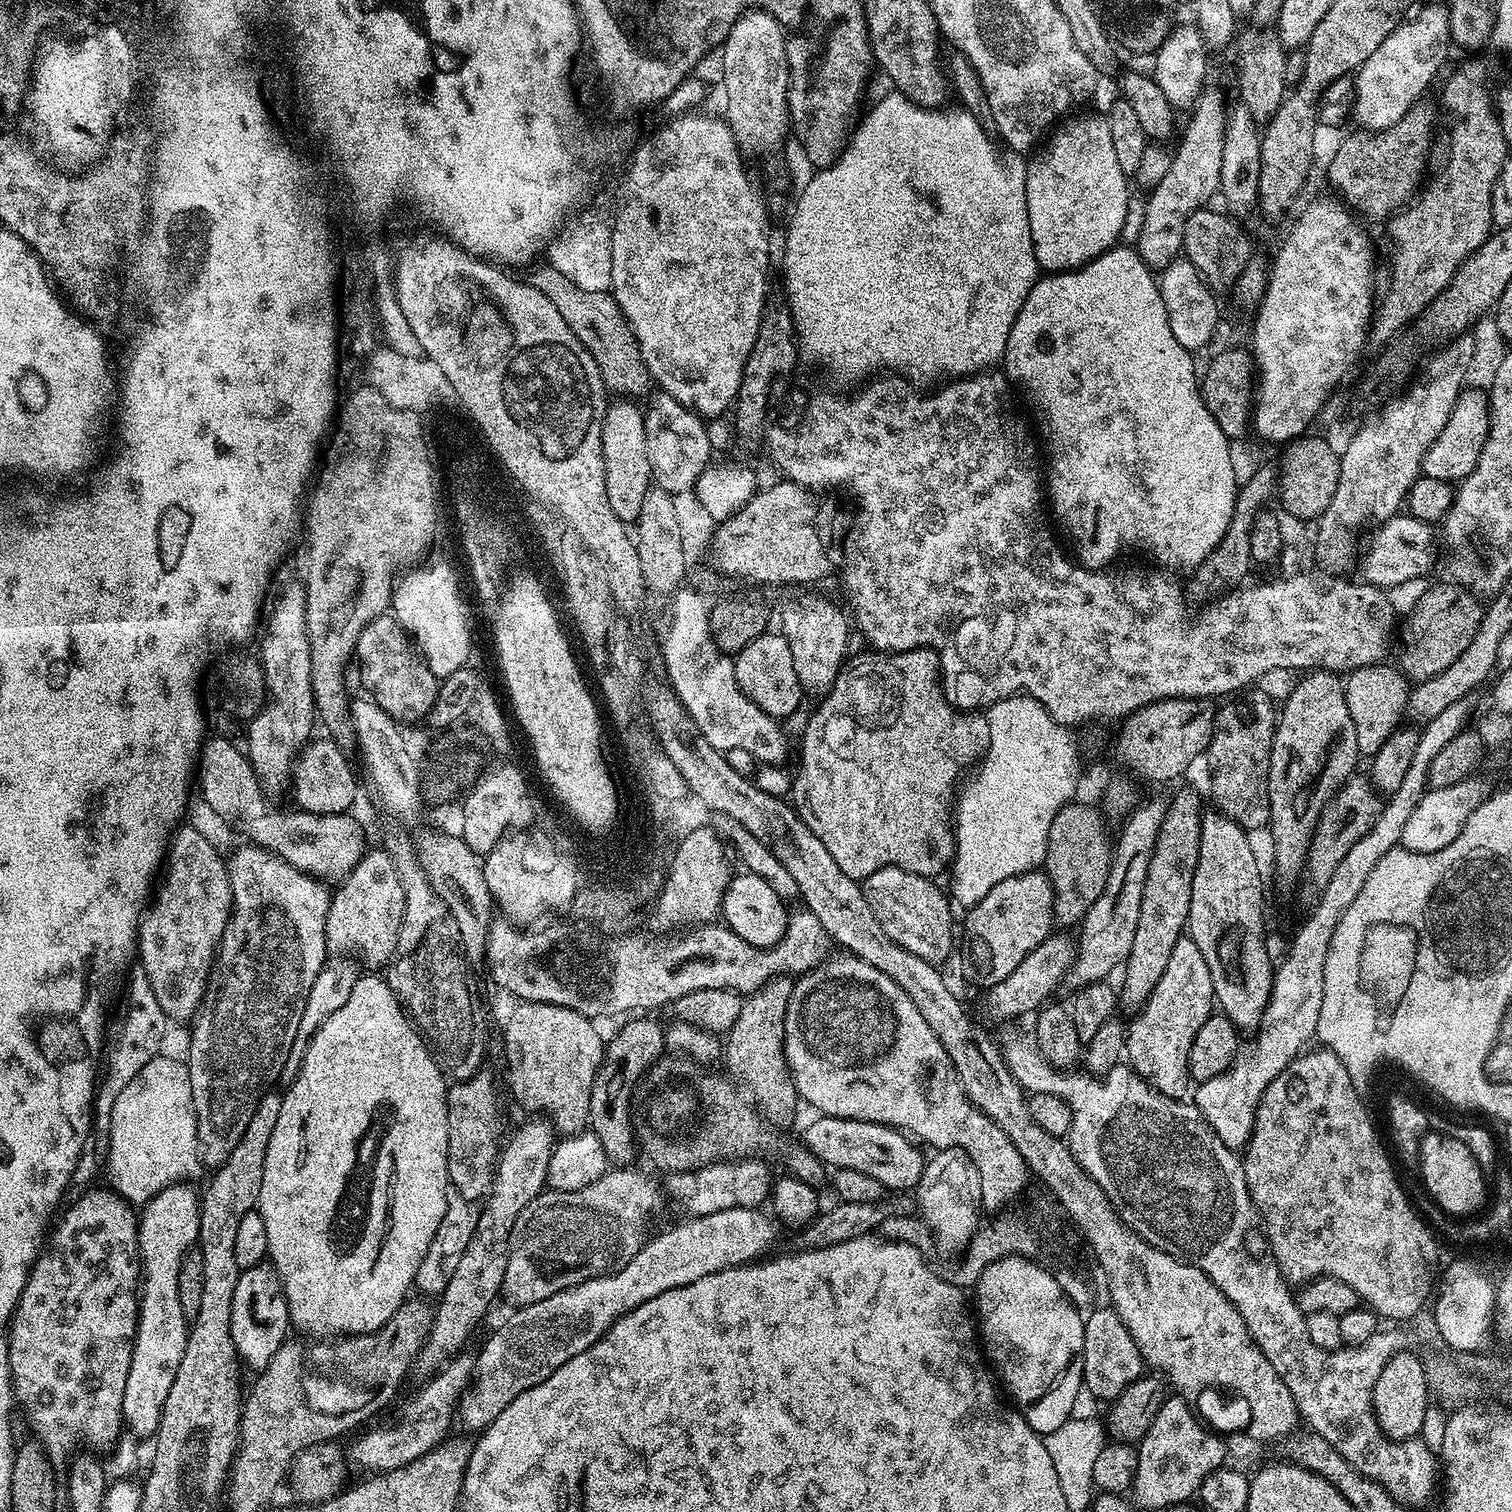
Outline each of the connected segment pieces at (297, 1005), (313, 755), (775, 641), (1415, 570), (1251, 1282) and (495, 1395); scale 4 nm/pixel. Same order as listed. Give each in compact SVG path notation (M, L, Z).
M244 846L231 857L227 857L228 881L232 891L232 912L228 915L228 925L222 935L216 950L216 958L212 962L212 969L208 975L208 985L204 991L202 1002L198 1006L196 1015L190 1021L192 1037L188 1040L188 1056L186 1063L190 1074L190 1094L194 1102L194 1114L196 1115L196 1139L199 1144L198 1152L202 1157L205 1169L215 1170L224 1164L230 1156L230 1150L238 1144L246 1126L250 1124L250 1118L258 1106L258 1102L264 1097L269 1087L268 1080L276 1080L288 1057L290 1046L294 1042L294 1034L298 1034L298 1018L302 1018L302 1010L306 1006L306 998L310 998L310 986L314 986L314 978L323 970L330 953L326 946L326 914L330 910L333 893L328 890L323 879L309 876L307 872L300 872L294 866L290 866L279 856L272 855L266 849L259 846Z
M313 739L305 744L295 764L290 769L290 785L292 784L292 796L296 799L295 807L302 812L313 812L319 816L338 816L349 811L348 808L356 800L356 776L352 773L352 764L343 747L337 744L335 739Z
M769 630L754 638L741 652L735 653L734 663L736 666L736 681L754 702L767 716L781 718L780 716L792 716L796 707L800 704L802 689L798 682L798 674L794 674L794 658L790 654L790 646L783 634L777 634Z
M1397 514L1372 529L1374 530L1368 540L1368 549L1360 560L1363 583L1391 590L1399 584L1408 584L1431 570L1432 559L1436 556L1436 544L1438 548L1437 533L1436 536L1432 533L1433 525L1407 514Z
M1016 1040L1009 1048L1005 1047L1003 1053L1008 1069L1012 1071L1014 1078L1019 1082L1025 1093L1041 1092L1042 1094L1050 1094L1052 1092L1070 1106L1072 1125L1066 1137L1068 1149L1072 1151L1074 1158L1082 1166L1082 1170L1086 1170L1086 1174L1090 1174L1090 1178L1094 1178L1094 1182L1098 1182L1098 1186L1102 1186L1106 1198L1110 1198L1114 1210L1120 1215L1120 1221L1130 1230L1139 1234L1150 1246L1170 1254L1175 1260L1185 1260L1186 1263L1193 1264L1198 1270L1202 1270L1202 1274L1206 1274L1210 1278L1210 1282L1214 1282L1214 1286L1218 1286L1218 1290L1222 1290L1222 1294L1235 1306L1238 1314L1242 1314L1242 1322L1246 1322L1248 1333L1252 1335L1252 1343L1258 1345L1262 1354L1266 1354L1270 1366L1274 1366L1274 1370L1278 1370L1278 1378L1282 1378L1282 1382L1286 1382L1286 1390L1290 1390L1290 1394L1294 1396L1294 1402L1300 1411L1301 1421L1311 1431L1318 1433L1322 1438L1326 1438L1326 1442L1330 1442L1330 1446L1334 1446L1334 1450L1338 1450L1338 1454L1342 1454L1342 1458L1346 1458L1346 1462L1350 1462L1350 1466L1354 1466L1366 1478L1381 1484L1398 1503L1407 1506L1409 1509L1426 1503L1431 1498L1432 1491L1438 1488L1437 1455L1434 1455L1420 1438L1410 1440L1388 1439L1380 1431L1376 1414L1372 1411L1372 1395L1376 1389L1376 1380L1382 1374L1386 1362L1390 1362L1390 1358L1397 1352L1405 1351L1406 1344L1404 1344L1403 1338L1396 1332L1378 1330L1370 1338L1366 1338L1366 1342L1341 1346L1332 1352L1314 1346L1314 1342L1310 1342L1310 1334L1306 1334L1305 1315L1296 1304L1293 1289L1285 1280L1284 1275L1281 1274L1280 1268L1276 1265L1276 1259L1272 1257L1272 1247L1268 1245L1268 1236L1264 1232L1264 1222L1260 1218L1260 1211L1254 1206L1254 1202L1248 1193L1246 1174L1244 1173L1241 1157L1233 1149L1226 1147L1222 1138L1218 1138L1218 1134L1214 1134L1212 1127L1204 1121L1202 1113L1196 1109L1195 1103L1183 1104L1185 1102L1183 1099L1162 1095L1157 1088L1151 1088L1138 1073L1133 1072L1131 1067L1128 1066L1118 1066L1104 1076L1097 1078L1084 1070L1061 1070L1054 1067L1050 1062L1046 1062L1046 1058L1042 1058L1042 1054L1036 1048L1035 1043L1029 1041L1027 1044L1024 1040Z
M760 1208L718 1210L718 1214L693 1216L685 1221L666 1229L661 1236L653 1235L626 1266L609 1276L550 1294L542 1302L517 1307L513 1311L516 1313L481 1346L480 1353L475 1353L472 1383L460 1395L459 1423L461 1420L475 1430L489 1428L518 1394L546 1382L567 1360L594 1346L615 1320L642 1306L642 1302L656 1300L658 1294L698 1282L708 1274L759 1261L775 1242L778 1229L777 1221Z

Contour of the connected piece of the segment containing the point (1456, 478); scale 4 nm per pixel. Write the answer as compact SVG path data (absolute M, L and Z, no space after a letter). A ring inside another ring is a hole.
M1476 387L1466 388L1457 398L1458 406L1450 414L1445 429L1437 436L1428 450L1423 462L1423 475L1449 482L1459 482L1478 466L1482 446L1490 430L1490 396L1487 391Z

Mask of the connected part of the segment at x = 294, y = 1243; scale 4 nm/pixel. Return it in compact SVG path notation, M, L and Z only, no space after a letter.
M361 975L359 979L357 979L354 990L350 990L350 998L346 998L346 1006L334 1010L334 1014L330 1014L330 1018L326 1018L326 1022L322 1022L322 1026L318 1026L318 1030L310 1038L310 1042L306 1046L306 1054L300 1063L298 1074L287 1085L288 1093L283 1093L282 1110L278 1110L278 1122L274 1126L274 1134L270 1134L270 1146L266 1146L266 1158L262 1166L262 1190L260 1191L260 1199L258 1201L258 1211L262 1218L262 1222L266 1222L266 1238L268 1239L267 1259L270 1261L271 1267L275 1268L276 1272L280 1275L280 1285L284 1288L284 1297L288 1303L288 1319L291 1327L295 1329L295 1331L297 1328L297 1330L300 1331L297 1333L300 1334L308 1334L304 1332L313 1332L313 1337L316 1338L339 1338L345 1334L359 1334L378 1330L394 1315L394 1313L396 1313L398 1306L402 1306L404 1301L409 1299L410 1293L413 1291L416 1283L418 1266L422 1262L422 1258L426 1258L426 1250L430 1250L430 1242L434 1238L434 1233L438 1231L438 1226L442 1222L442 1214L446 1214L446 1202L448 1201L448 1194L450 1191L448 1167L446 1166L446 1142L448 1141L446 1114L448 1113L449 1081L436 1064L436 1059L432 1056L432 1049L428 1047L424 1037L420 1035L411 1019L406 1015L399 998L390 990L387 979L380 977L379 980L379 978L376 977L379 975L368 975L372 976Z

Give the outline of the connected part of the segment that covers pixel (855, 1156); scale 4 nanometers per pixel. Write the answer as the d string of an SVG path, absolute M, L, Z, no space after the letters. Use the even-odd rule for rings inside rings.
M823 1114L815 1118L817 1120L810 1121L808 1129L805 1130L804 1136L802 1135L802 1143L829 1169L845 1168L870 1174L870 1178L878 1178L878 1182L882 1182L885 1190L892 1188L912 1190L922 1178L926 1156L915 1148L917 1145L901 1129L887 1124Z

